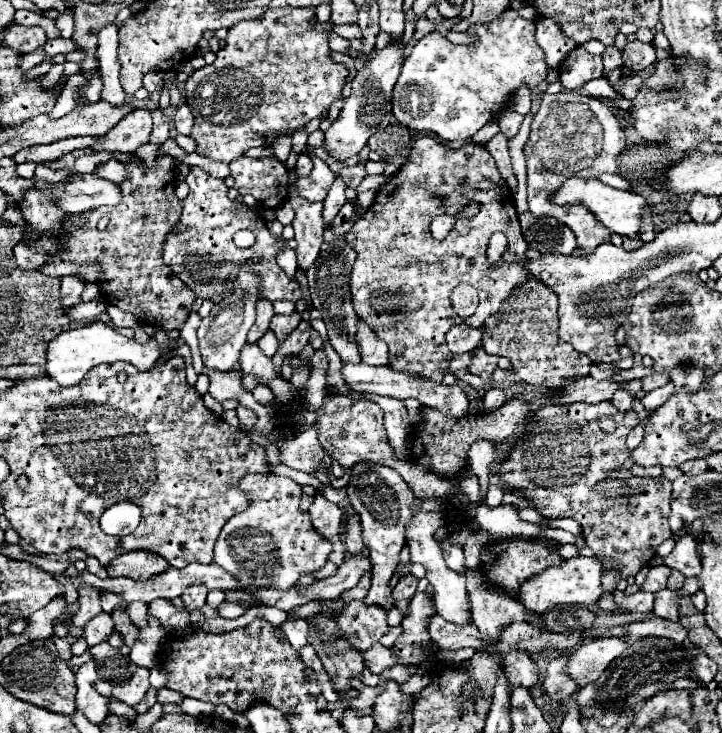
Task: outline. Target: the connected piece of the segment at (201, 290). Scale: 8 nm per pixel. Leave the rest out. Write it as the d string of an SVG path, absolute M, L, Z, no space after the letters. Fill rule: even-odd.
M192 168L186 180L190 184L190 194L182 202L184 204L182 216L180 216L178 224L172 226L172 230L168 232L168 236L164 240L164 262L174 270L174 274L198 298L212 300L214 304L218 304L224 296L228 296L230 292L236 290L234 280L238 278L238 272L234 266L250 264L252 272L260 278L262 292L258 292L258 298L264 298L270 302L276 302L276 300L298 302L302 298L300 284L294 278L288 278L286 272L276 262L276 254L286 250L286 240L272 236L270 230L266 228L262 216L256 210L248 208L246 204L238 204L238 202L230 200L224 180L212 178L210 174L206 174L200 168ZM244 228L248 228L256 234L256 244L242 250L232 242L232 236L234 236L234 232L244 230ZM254 254L262 254L262 262L258 262L258 268L256 268L256 264L250 262Z

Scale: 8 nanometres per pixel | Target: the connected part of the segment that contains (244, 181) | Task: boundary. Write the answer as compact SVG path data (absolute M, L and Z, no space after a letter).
M248 158L230 162L230 172L242 196L254 196L262 206L276 208L286 202L288 172L278 158Z

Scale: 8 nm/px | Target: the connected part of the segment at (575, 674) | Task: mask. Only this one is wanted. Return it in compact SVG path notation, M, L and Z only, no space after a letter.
M588 640L580 648L572 650L566 664L566 674L578 684L578 688L584 688L596 682L608 664L624 652L624 648L628 648L624 640Z

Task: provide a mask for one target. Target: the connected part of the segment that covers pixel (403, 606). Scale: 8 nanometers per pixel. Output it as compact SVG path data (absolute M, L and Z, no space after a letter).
M404 576L396 588L392 590L392 598L394 598L394 606L402 612L402 614L408 614L408 604L412 600L412 596L416 594L416 578L414 576Z

